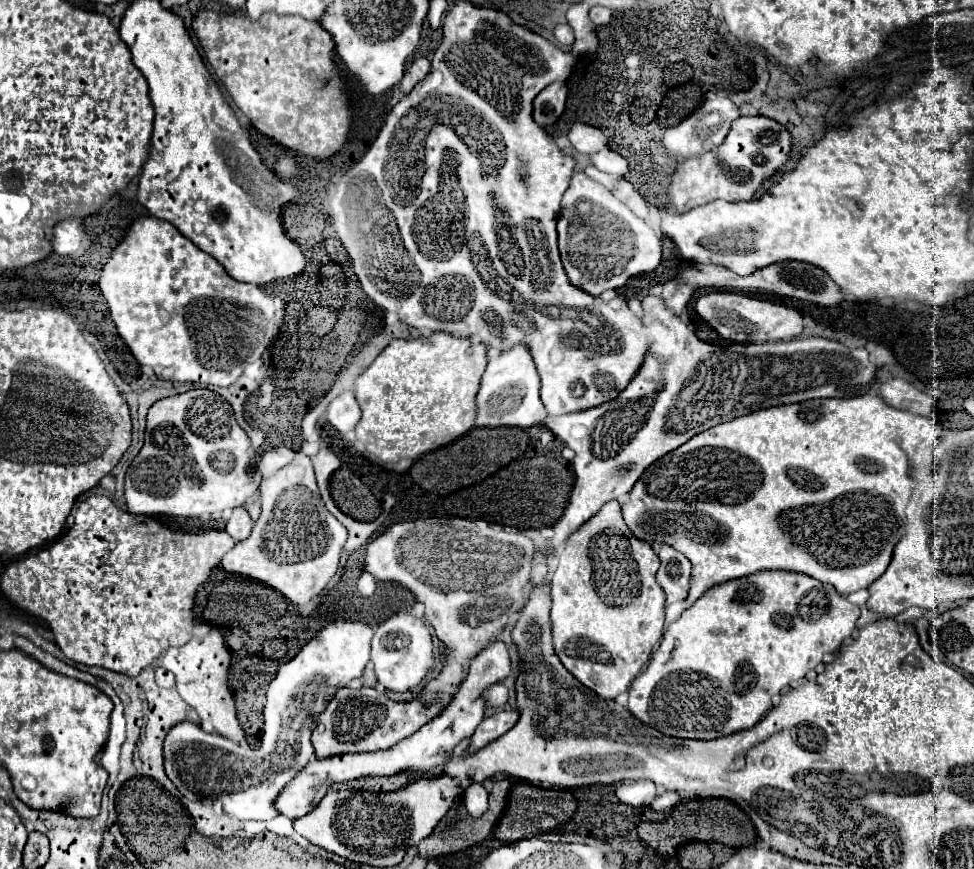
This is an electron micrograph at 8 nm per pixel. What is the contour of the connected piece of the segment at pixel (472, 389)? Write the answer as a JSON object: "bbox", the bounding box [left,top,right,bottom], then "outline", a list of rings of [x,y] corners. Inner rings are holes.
{"bbox":[354,333,486,473],"outline":[[[434,333],[424,339],[394,339],[374,363],[354,379],[354,395],[362,409],[362,417],[356,425],[356,437],[364,447],[374,453],[370,462],[380,465],[389,472],[406,473],[424,453],[448,445],[474,427],[476,415],[476,393],[480,377],[486,369],[486,347],[474,345],[468,339],[458,339],[446,333]]]}

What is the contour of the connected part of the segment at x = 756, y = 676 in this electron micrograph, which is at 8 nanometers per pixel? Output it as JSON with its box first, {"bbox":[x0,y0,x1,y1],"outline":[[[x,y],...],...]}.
{"bbox":[628,571,860,739],"outline":[[[758,571],[758,575],[730,579],[730,583],[710,587],[706,595],[670,625],[648,669],[632,681],[628,709],[642,723],[680,739],[718,739],[748,729],[764,717],[776,693],[816,669],[824,653],[840,649],[842,641],[852,635],[858,617],[860,609],[856,605],[828,583],[810,579],[810,575],[798,575],[794,571]]]}

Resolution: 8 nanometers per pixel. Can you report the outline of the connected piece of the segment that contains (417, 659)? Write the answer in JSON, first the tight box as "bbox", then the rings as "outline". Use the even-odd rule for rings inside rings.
{"bbox":[370,613,434,693],"outline":[[[400,613],[382,622],[374,634],[370,659],[374,663],[378,683],[384,685],[386,691],[394,693],[416,689],[434,665],[434,643],[426,625],[410,613]]]}

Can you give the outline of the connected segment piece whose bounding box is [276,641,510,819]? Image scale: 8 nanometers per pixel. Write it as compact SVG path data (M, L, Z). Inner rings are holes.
M494 641L488 647L484 647L470 663L470 673L464 679L460 691L454 695L452 703L436 715L432 721L428 721L420 731L414 735L398 741L394 747L386 751L376 751L376 753L346 753L346 755L334 755L328 759L312 759L294 781L290 781L284 791L276 799L276 809L284 813L290 819L302 817L310 813L320 799L326 795L330 785L334 783L346 783L354 781L360 777L392 777L398 773L404 773L408 769L418 769L418 771L430 771L430 769L444 769L444 765L452 759L454 747L470 739L474 729L480 725L484 719L484 701L482 701L482 691L490 683L498 683L504 677L510 675L510 657L508 657L508 647L502 641Z

